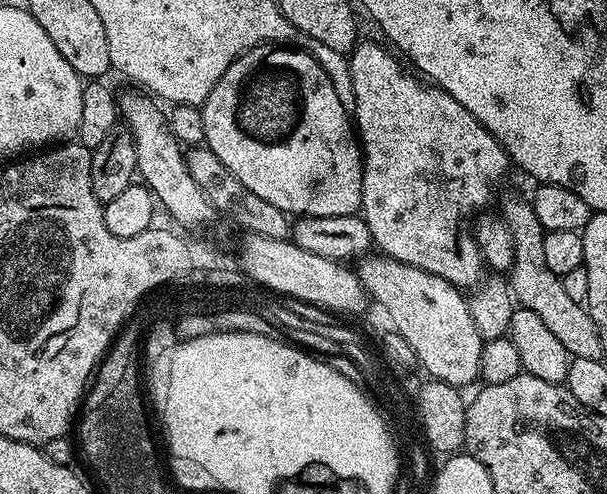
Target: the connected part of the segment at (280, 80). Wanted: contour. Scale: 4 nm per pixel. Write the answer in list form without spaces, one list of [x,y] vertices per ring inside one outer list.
[[[263,46],[249,48],[248,51],[237,56],[224,70],[220,82],[208,94],[208,98],[200,105],[202,109],[202,122],[204,124],[204,144],[212,150],[224,164],[227,170],[238,179],[239,183],[256,196],[262,198],[279,211],[293,214],[295,217],[323,216],[324,218],[336,218],[337,216],[352,216],[362,206],[362,150],[356,139],[355,129],[352,127],[348,108],[340,102],[332,82],[327,78],[326,72],[321,66],[307,54],[293,46]]]

